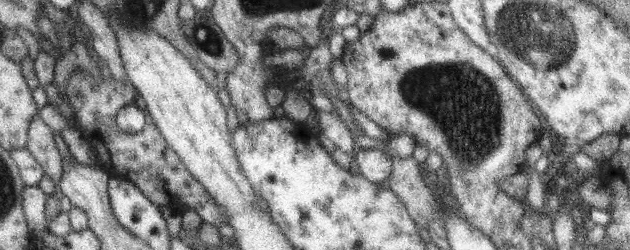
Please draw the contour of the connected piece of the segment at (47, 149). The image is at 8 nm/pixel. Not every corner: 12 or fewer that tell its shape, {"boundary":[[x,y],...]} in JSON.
{"boundary":[[39,111],[29,124],[26,148],[58,185],[62,158],[53,129]]}

